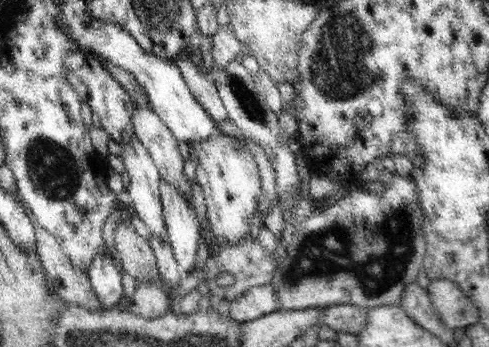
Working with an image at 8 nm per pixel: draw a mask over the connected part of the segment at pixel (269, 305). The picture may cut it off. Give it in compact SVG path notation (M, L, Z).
M271 283L253 287L232 301L229 315L233 322L242 325L264 317L277 310L277 296L274 294Z

